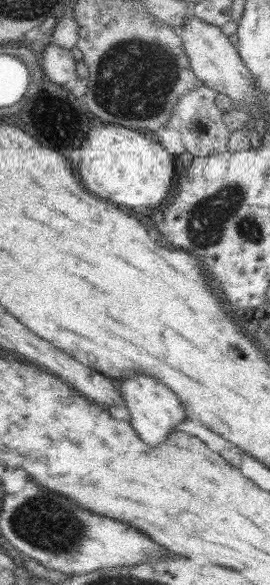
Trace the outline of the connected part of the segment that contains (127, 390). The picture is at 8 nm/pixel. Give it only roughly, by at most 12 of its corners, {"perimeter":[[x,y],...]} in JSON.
{"perimeter":[[154,378],[116,383],[129,424],[152,448],[187,419],[176,393]]}

